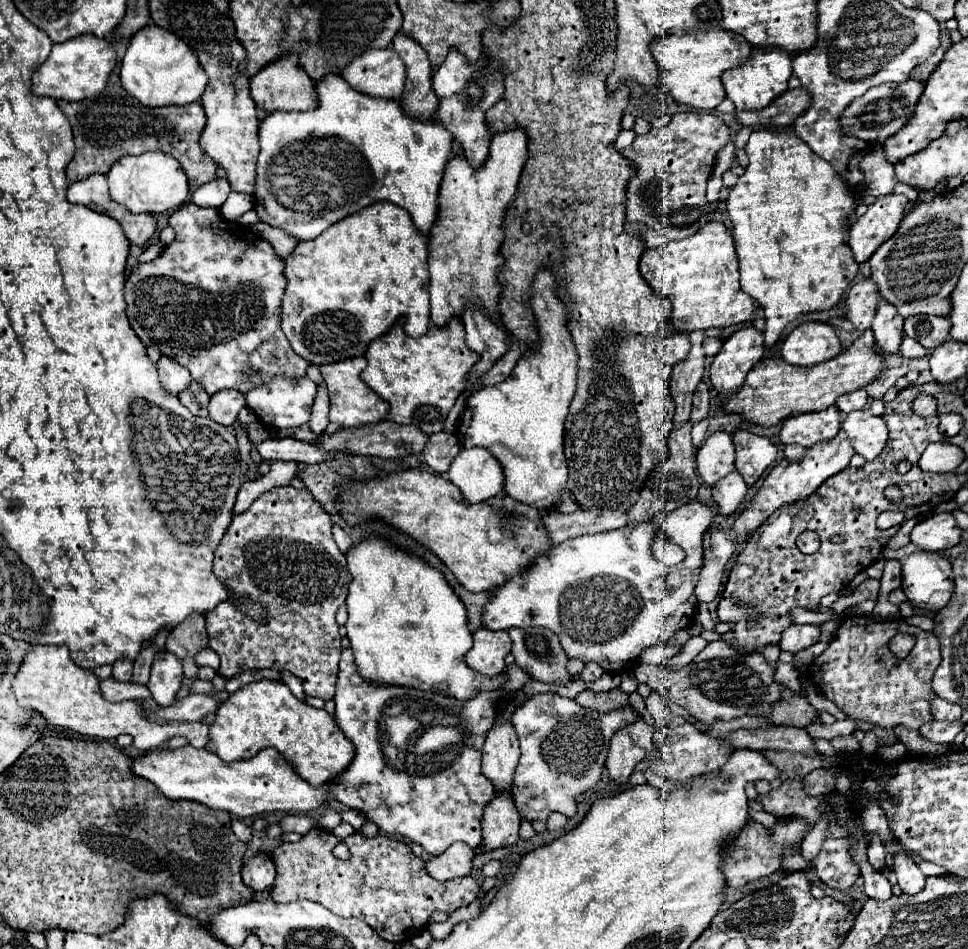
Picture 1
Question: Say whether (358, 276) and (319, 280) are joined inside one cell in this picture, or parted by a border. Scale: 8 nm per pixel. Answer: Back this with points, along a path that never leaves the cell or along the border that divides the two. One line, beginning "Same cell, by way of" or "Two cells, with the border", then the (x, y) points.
Same cell, by way of (338, 270)

